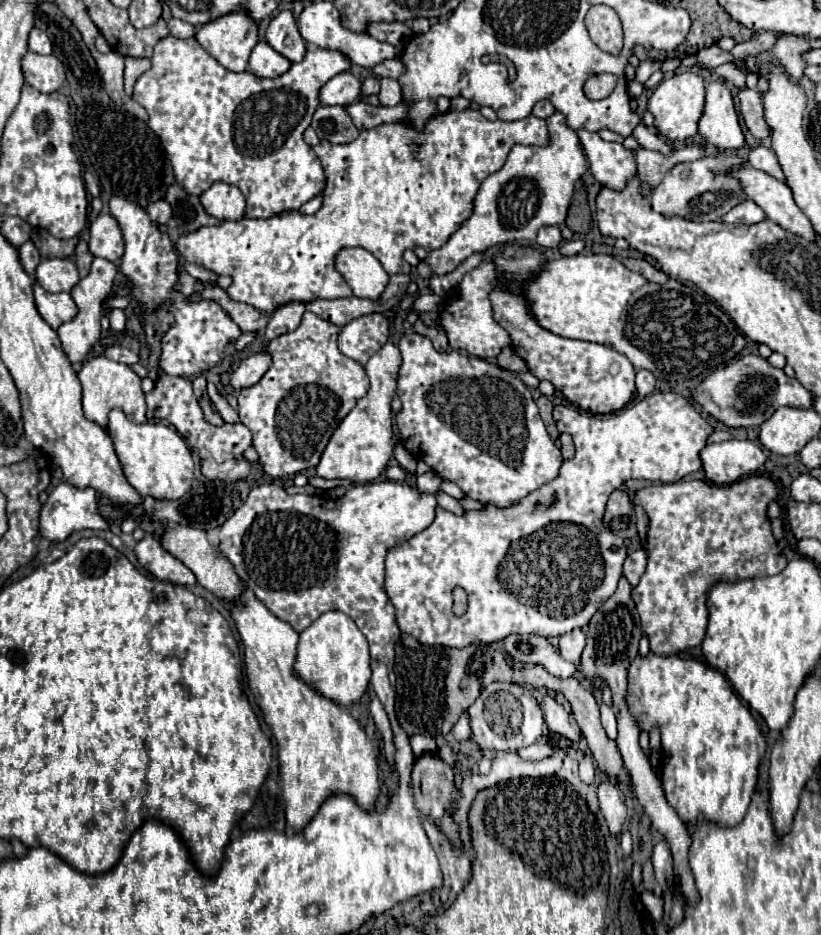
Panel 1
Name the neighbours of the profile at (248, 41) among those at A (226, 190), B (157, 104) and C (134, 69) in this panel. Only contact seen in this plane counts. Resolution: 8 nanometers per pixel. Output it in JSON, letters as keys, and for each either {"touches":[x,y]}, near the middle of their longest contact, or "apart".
{"A":"apart","B":{"touches":[217,59]},"C":"apart"}

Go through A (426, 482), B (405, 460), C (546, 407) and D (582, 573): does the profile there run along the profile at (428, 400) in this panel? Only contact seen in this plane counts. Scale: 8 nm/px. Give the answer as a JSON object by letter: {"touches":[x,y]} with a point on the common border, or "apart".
{"A":{"touches":[437,473]},"B":{"touches":[406,447]},"C":{"touches":[542,420]},"D":{"touches":[528,493]}}

